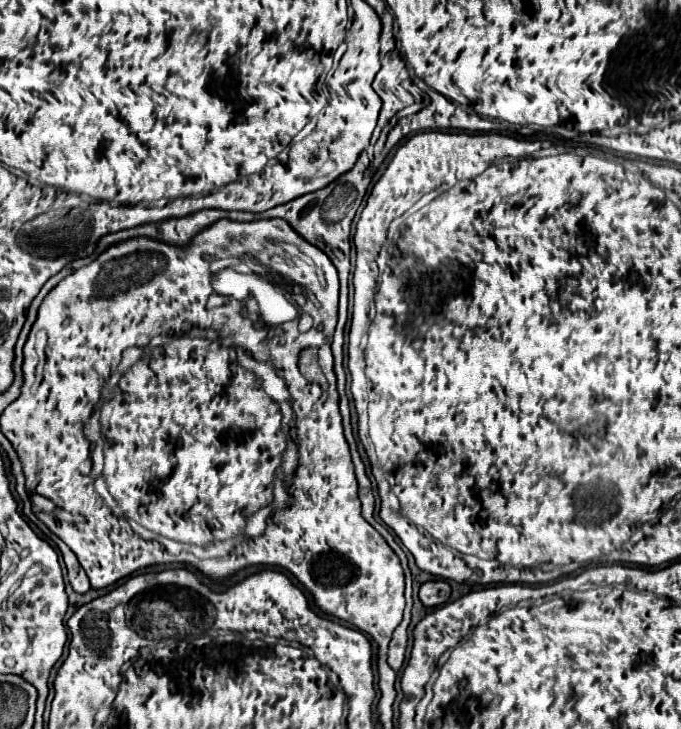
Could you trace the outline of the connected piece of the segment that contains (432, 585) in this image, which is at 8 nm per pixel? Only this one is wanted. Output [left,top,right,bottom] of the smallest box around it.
[419,580,451,606]

